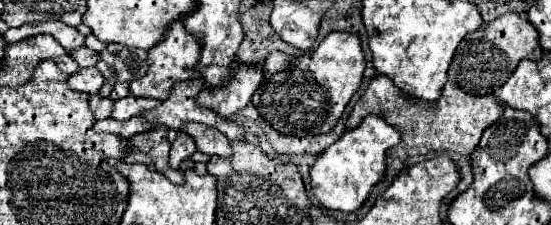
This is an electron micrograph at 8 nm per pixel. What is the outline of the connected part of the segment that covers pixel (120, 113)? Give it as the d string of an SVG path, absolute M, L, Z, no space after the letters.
M127 96L123 100L115 102L113 108L113 118L115 120L129 120L133 116L139 116L141 112L149 110L149 108L157 108L157 104L161 104L159 100L151 100L151 98L137 98L137 96Z

